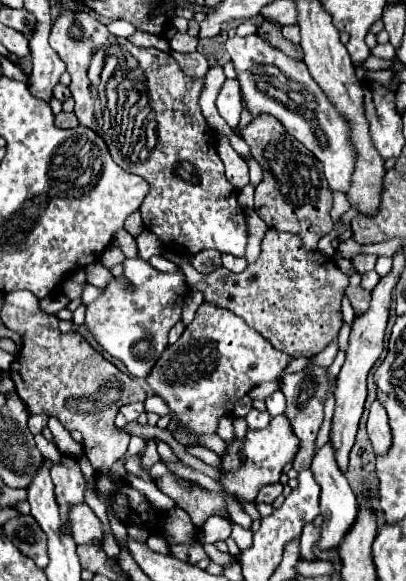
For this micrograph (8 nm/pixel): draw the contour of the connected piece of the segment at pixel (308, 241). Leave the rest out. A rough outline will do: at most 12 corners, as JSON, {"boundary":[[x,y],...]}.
{"boundary":[[271,115],[241,131],[257,215],[315,251],[333,229],[323,165]]}

